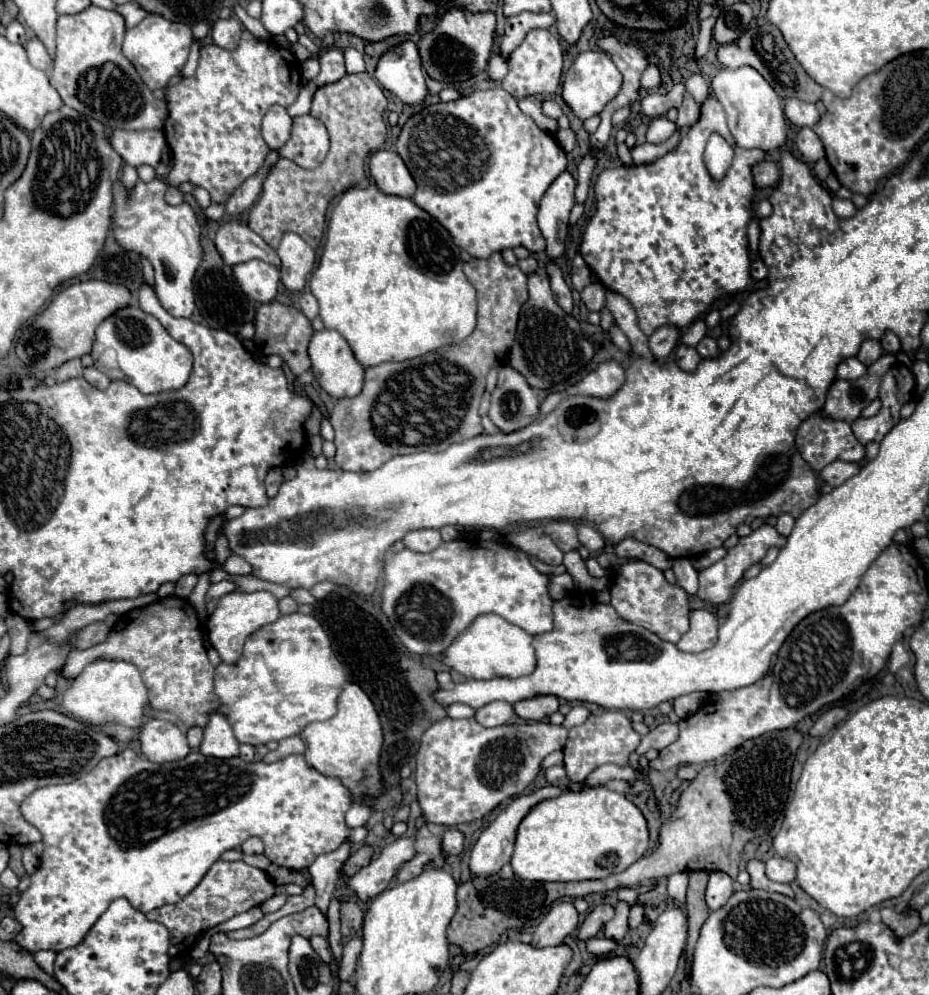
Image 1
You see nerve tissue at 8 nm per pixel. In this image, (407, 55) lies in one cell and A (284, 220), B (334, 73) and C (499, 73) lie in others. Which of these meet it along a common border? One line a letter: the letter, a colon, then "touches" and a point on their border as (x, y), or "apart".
A: touches (380, 86)
B: apart
C: apart

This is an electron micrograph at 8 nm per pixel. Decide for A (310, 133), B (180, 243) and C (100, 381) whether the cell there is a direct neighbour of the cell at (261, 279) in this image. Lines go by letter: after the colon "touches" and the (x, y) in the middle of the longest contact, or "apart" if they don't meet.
A: apart
B: apart
C: apart

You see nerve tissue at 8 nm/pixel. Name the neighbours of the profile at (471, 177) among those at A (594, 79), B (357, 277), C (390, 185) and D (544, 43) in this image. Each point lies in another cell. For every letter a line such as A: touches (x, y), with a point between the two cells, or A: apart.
A: apart
B: touches (437, 221)
C: touches (408, 170)
D: touches (508, 92)

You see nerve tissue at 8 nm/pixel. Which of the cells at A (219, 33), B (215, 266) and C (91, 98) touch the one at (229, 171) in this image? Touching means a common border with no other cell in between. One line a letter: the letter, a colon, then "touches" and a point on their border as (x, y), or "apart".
A: touches (227, 49)
B: apart
C: touches (167, 114)

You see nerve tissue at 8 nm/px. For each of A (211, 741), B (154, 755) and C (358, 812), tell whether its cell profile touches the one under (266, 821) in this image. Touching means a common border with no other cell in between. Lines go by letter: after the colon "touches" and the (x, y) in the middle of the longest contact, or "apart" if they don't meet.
A: touches (216, 757)
B: touches (164, 762)
C: touches (346, 820)

